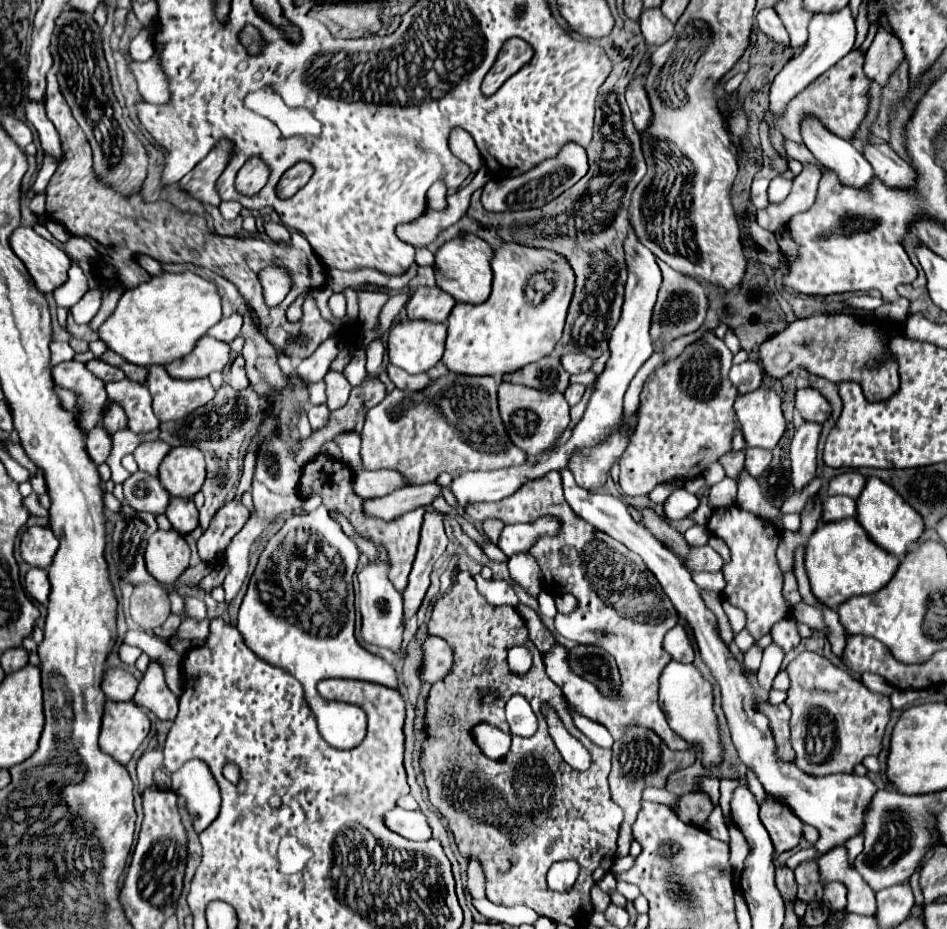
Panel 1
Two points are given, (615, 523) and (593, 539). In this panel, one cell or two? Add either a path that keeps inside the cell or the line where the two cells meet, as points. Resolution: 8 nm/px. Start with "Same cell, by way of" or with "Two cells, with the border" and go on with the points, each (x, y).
Two cells, with the border (579, 516), (584, 521), (590, 523), (590, 525), (596, 527), (596, 529), (604, 531), (604, 533), (613, 537), (616, 541), (623, 543), (628, 549)

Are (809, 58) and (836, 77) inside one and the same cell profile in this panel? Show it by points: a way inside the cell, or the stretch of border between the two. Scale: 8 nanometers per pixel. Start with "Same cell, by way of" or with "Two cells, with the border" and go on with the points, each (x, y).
Two cells, with the border (806, 90), (810, 83), (819, 79), (820, 75), (826, 74), (830, 67), (836, 65), (840, 59), (843, 59), (850, 53)

